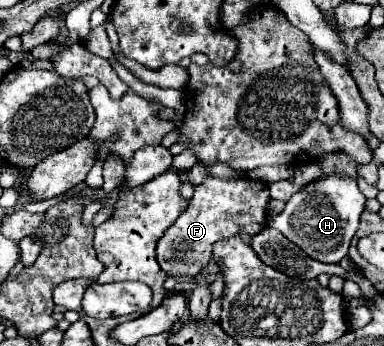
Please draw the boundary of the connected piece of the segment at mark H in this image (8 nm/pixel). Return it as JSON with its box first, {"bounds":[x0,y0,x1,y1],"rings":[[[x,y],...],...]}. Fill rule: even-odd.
{"bounds":[268,174,366,264],"rings":[[[332,174],[296,192],[286,202],[284,210],[268,220],[268,226],[280,230],[290,242],[294,242],[310,258],[326,264],[338,264],[348,254],[348,246],[358,230],[358,222],[364,206],[366,206],[366,198],[358,190],[356,180]]]}

